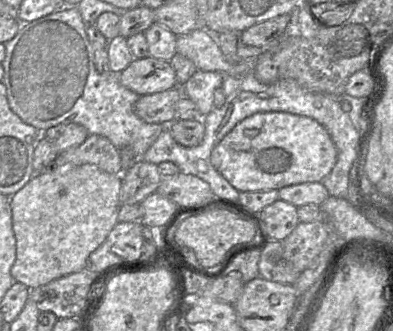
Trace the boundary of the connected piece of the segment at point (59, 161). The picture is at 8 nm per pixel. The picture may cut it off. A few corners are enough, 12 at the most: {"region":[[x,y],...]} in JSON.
{"region":[[91,134],[58,153],[53,166],[93,164],[121,175],[119,150]]}

